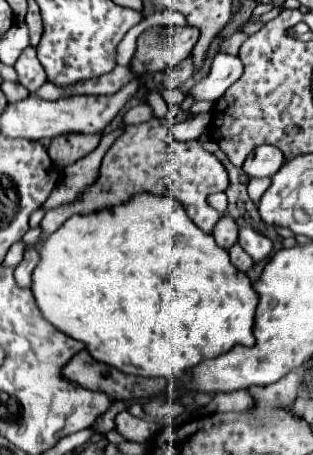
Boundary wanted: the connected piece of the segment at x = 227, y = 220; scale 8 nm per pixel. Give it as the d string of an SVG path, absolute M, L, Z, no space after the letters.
M223 214L219 218L219 222L215 224L213 228L213 238L215 242L221 246L221 248L231 248L235 242L237 242L237 234L239 234L239 228L235 224L235 220L229 216L229 214Z

